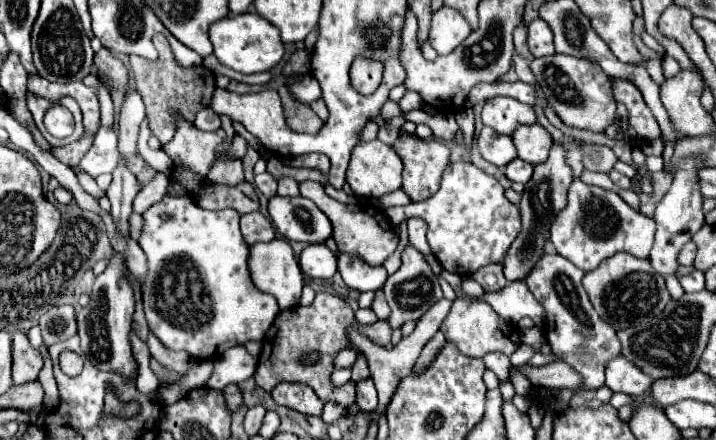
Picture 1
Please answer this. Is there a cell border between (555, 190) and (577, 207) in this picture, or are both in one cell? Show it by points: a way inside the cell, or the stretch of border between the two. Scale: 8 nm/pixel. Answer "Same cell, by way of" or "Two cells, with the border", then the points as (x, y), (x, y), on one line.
Two cells, with the border (549, 233), (554, 220), (567, 206), (567, 193), (573, 179)

